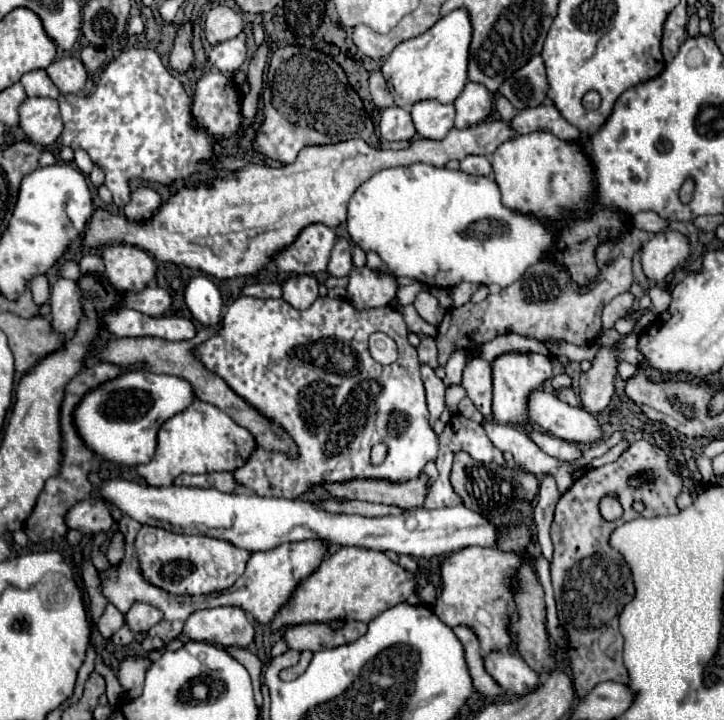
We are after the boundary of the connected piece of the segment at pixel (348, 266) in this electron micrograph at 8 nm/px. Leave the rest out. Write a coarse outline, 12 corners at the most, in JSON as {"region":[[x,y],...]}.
{"region":[[339,237],[329,261],[329,275],[345,277],[353,269],[351,245]]}

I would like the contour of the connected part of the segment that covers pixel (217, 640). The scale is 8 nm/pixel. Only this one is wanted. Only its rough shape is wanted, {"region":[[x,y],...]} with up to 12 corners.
{"region":[[239,607],[195,611],[183,633],[219,647],[249,647],[249,615]]}

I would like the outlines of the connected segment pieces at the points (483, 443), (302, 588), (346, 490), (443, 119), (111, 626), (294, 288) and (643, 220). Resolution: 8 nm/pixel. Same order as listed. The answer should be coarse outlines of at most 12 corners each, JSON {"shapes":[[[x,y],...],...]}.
{"shapes":[[[453,415],[439,437],[439,477],[449,477],[457,451],[507,467],[483,427]],[[343,547],[299,583],[273,629],[407,601],[423,571]],[[427,477],[411,481],[325,481],[335,499],[411,509],[423,505]],[[435,99],[411,107],[425,139],[443,139],[455,125],[455,107]],[[107,603],[97,629],[111,637],[125,623],[123,613]],[[313,275],[289,277],[283,299],[307,309],[317,299]],[[653,211],[631,217],[635,227],[659,233],[667,221]]]}

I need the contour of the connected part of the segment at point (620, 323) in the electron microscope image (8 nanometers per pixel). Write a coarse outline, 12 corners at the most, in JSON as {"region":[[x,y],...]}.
{"region":[[638,311],[631,319],[619,319],[614,328],[621,334],[632,331],[635,322],[641,317]]}

